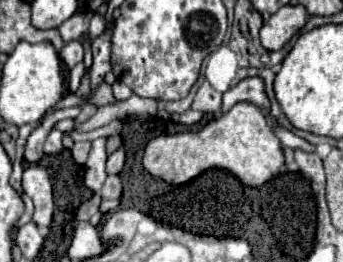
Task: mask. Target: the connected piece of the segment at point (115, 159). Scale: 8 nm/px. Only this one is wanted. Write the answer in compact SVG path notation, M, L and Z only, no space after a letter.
M118 149L114 151L110 157L108 157L108 165L106 165L106 173L112 175L112 173L120 173L124 167L124 149Z

